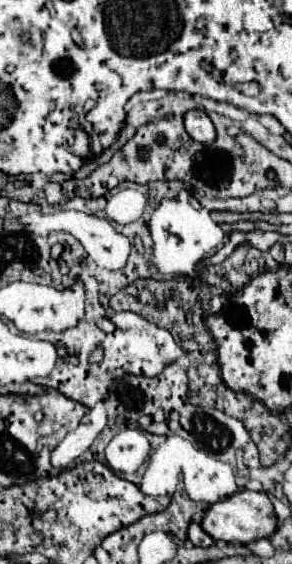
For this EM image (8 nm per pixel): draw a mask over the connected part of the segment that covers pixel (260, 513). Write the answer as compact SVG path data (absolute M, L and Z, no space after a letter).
M240 489L234 495L210 505L204 513L202 519L202 529L212 537L212 539L222 539L228 543L248 543L252 539L260 539L260 537L270 537L270 533L274 533L276 529L276 515L274 515L274 507L268 499L268 495L264 491L248 491L248 489Z

